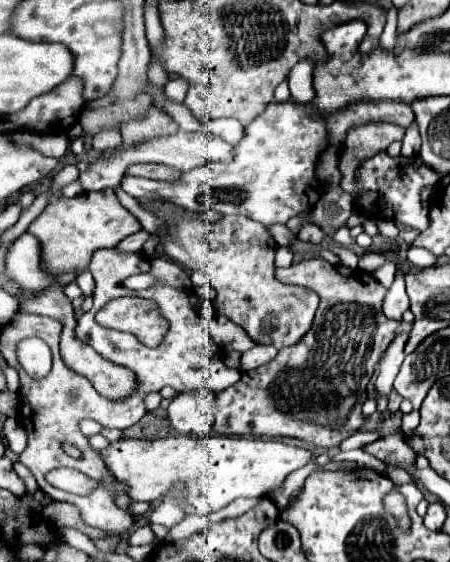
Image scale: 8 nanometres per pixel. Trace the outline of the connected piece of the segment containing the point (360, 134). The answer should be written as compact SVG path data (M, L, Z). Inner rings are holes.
M366 122L366 124L352 126L346 134L346 148L342 150L338 162L338 170L342 172L342 180L340 180L342 190L352 196L358 196L358 190L354 186L356 166L362 160L386 150L394 140L402 140L402 138L404 138L404 128L390 122Z

